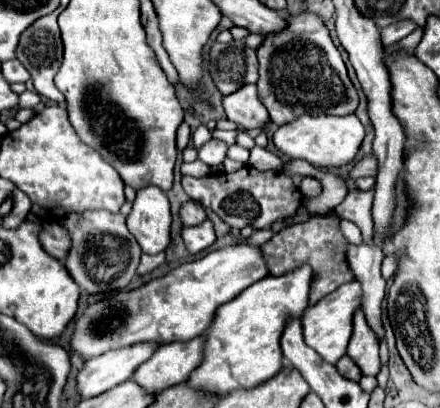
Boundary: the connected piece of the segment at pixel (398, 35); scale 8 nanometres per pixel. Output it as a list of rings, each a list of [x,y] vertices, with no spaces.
[[[405,20],[405,22],[397,22],[397,24],[391,24],[387,28],[381,30],[381,38],[383,38],[383,46],[391,46],[395,42],[399,42],[401,38],[405,38],[407,34],[411,34],[415,30],[415,22],[411,20]]]

